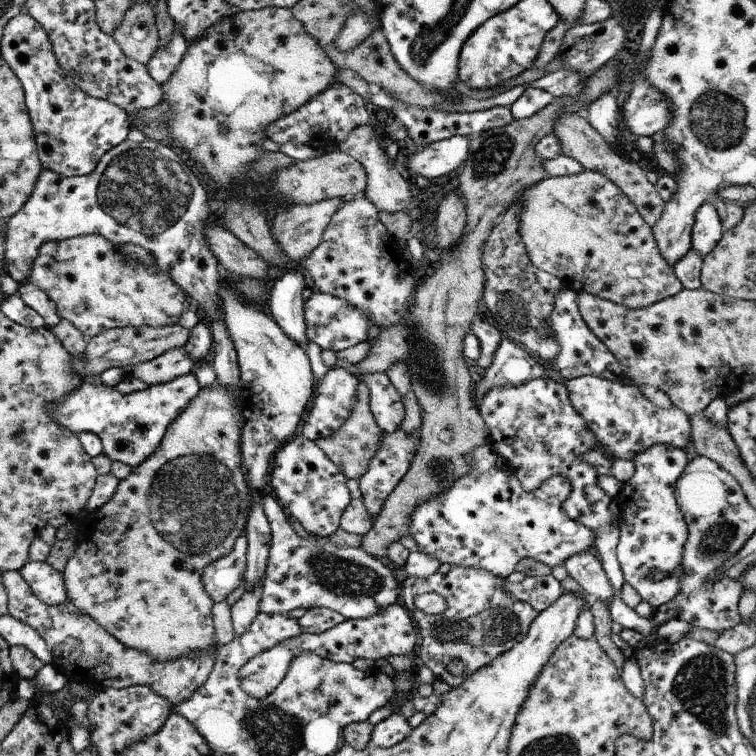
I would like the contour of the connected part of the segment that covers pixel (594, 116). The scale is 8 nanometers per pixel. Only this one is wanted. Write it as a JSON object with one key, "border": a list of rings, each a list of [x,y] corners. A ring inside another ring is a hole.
{"border":[[[613,92],[602,94],[588,106],[587,121],[590,126],[606,140],[606,144],[616,148],[621,147],[621,144],[617,143],[620,139],[620,120],[616,94]]]}

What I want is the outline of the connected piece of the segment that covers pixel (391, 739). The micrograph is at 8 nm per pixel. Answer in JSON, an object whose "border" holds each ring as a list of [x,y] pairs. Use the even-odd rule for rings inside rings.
{"border":[[[398,710],[374,726],[371,744],[380,747],[382,750],[387,750],[404,740],[410,732],[412,732],[412,727],[408,724],[408,718]]]}

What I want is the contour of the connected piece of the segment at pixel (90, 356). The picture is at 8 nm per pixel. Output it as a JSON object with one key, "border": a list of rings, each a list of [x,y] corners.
{"border":[[[179,323],[176,325],[166,325],[163,327],[124,327],[113,328],[112,330],[101,332],[100,335],[93,336],[87,340],[86,356],[84,360],[72,360],[70,368],[74,368],[76,374],[80,376],[90,376],[90,374],[102,374],[106,369],[121,367],[127,369],[130,365],[149,361],[168,350],[182,348],[190,340],[192,329],[184,328]]]}

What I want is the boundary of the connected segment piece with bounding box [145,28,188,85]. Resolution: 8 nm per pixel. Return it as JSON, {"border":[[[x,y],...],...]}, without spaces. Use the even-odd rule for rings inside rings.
{"border":[[[175,28],[172,36],[170,36],[168,46],[158,48],[152,55],[152,60],[145,64],[150,76],[158,84],[166,84],[168,78],[174,74],[174,70],[176,70],[186,52],[187,45],[188,42],[186,42],[184,34],[178,28]]]}

